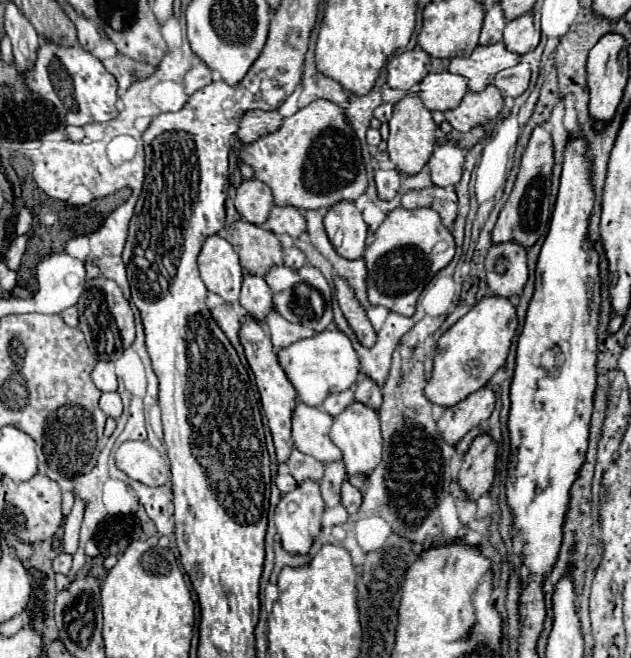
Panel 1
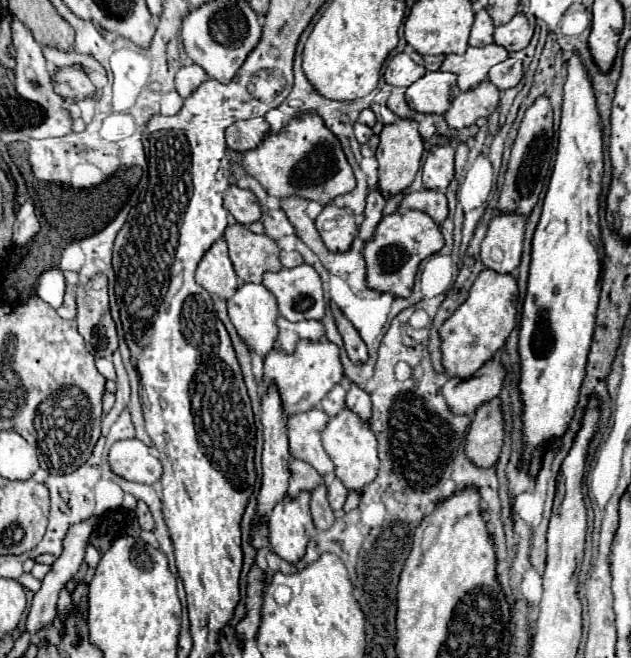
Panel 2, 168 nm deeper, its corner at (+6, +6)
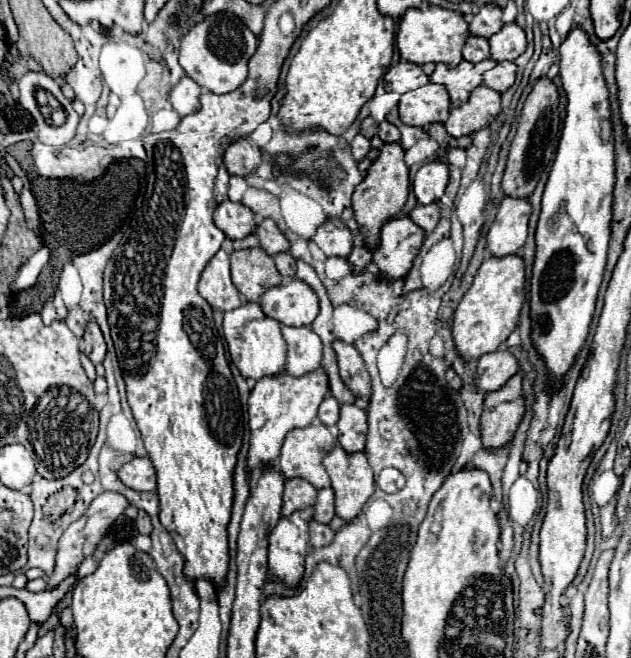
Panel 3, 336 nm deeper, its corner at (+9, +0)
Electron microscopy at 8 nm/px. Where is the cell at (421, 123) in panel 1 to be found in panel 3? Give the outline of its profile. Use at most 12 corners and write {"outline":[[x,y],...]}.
{"outline":[[399,142],[383,144],[353,210],[367,246],[407,202],[409,166]]}

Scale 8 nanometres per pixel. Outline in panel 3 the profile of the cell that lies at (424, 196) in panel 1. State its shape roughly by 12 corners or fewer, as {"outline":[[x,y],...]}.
{"outline":[[417,204],[409,216],[425,232],[439,222],[439,206]]}

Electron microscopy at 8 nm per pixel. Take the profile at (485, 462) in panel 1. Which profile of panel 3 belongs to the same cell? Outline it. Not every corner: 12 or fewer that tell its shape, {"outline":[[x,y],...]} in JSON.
{"outline":[[521,372],[485,396],[481,442],[503,448],[523,418]]}

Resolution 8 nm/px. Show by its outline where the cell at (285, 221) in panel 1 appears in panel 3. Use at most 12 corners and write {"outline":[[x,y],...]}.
{"outline":[[269,218],[257,226],[261,248],[271,256],[289,250],[287,238]]}

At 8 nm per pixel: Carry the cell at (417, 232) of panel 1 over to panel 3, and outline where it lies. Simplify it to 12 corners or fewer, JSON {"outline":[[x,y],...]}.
{"outline":[[409,216],[383,224],[377,280],[403,280],[425,240]]}

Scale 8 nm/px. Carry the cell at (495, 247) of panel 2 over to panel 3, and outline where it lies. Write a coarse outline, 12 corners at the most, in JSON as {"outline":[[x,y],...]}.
{"outline":[[505,196],[487,232],[489,254],[517,254],[531,204]]}

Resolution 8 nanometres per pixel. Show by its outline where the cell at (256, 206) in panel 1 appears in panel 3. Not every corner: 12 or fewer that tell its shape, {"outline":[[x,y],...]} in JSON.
{"outline":[[223,200],[213,220],[231,240],[255,230],[253,212]]}

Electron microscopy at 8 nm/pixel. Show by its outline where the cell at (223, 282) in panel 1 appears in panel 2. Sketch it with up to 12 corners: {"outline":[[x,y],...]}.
{"outline":[[224,238],[214,242],[196,270],[210,294],[230,298],[240,280]]}

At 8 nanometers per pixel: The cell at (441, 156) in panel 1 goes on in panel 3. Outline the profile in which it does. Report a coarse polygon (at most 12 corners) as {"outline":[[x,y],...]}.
{"outline":[[433,160],[413,180],[419,204],[439,202],[449,184],[449,166]]}

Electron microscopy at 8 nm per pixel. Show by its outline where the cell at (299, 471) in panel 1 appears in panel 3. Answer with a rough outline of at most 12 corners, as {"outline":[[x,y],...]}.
{"outline":[[303,478],[285,480],[283,516],[313,506],[317,488]]}

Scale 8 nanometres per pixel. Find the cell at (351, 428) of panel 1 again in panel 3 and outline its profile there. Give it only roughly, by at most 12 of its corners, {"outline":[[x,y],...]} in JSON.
{"outline":[[365,452],[323,458],[335,514],[351,522],[375,490]]}

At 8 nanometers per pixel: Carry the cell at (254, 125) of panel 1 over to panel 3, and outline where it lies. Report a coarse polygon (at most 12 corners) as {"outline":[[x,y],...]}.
{"outline":[[249,138],[227,146],[229,174],[245,176],[261,164],[261,150]]}

